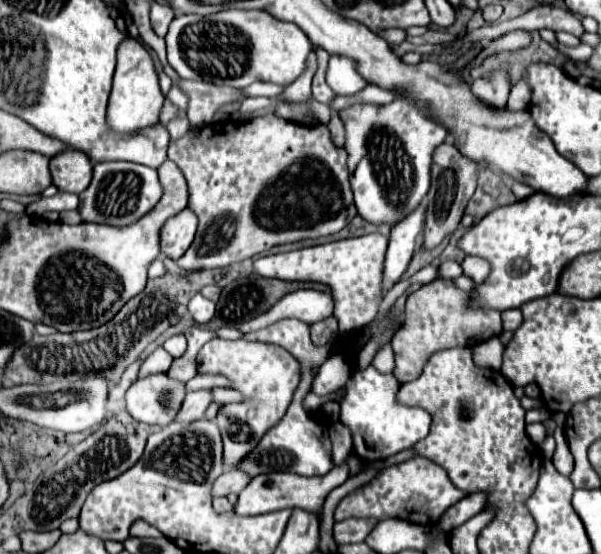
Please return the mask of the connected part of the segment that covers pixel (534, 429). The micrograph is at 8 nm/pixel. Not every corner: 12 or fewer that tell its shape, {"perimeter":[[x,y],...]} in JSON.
{"perimeter":[[532,423],[526,433],[536,445],[544,441],[546,429],[542,423]]}

